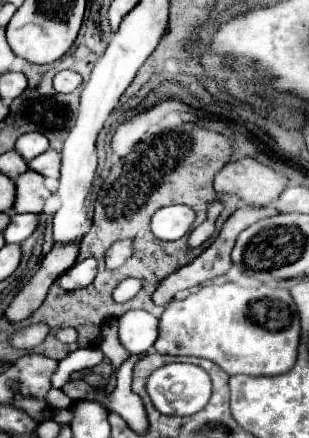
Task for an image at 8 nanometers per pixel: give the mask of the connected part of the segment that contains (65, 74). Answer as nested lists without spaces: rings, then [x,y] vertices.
[[[59,71],[53,79],[53,87],[57,93],[71,93],[83,83],[83,77],[75,71]]]

